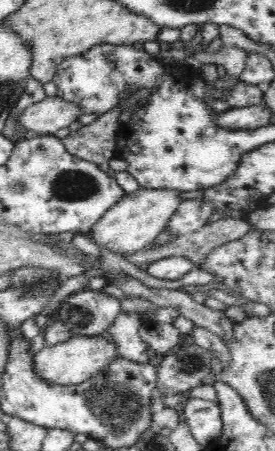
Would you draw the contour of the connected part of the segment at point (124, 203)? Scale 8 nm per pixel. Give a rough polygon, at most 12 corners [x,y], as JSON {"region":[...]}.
{"region":[[177,189],[125,194],[90,229],[100,249],[131,255],[177,211]]}

